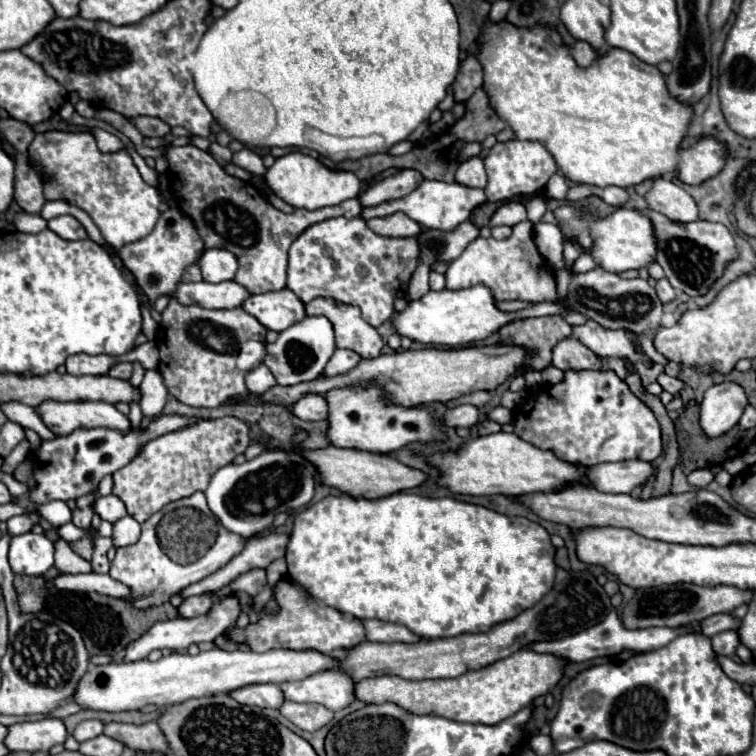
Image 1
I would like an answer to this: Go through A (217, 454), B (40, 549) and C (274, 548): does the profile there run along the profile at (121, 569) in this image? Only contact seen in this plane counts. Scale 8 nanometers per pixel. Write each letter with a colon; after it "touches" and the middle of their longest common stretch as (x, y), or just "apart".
A: touches (168, 503)
B: apart
C: touches (216, 569)

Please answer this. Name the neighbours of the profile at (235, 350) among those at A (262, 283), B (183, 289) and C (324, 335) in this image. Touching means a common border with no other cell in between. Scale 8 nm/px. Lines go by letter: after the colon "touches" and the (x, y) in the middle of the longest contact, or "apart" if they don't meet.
A: apart
B: touches (204, 307)
C: touches (264, 353)

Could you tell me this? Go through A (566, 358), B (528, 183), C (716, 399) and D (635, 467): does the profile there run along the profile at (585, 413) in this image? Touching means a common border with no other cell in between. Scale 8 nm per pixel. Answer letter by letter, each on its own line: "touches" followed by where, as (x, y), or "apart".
A: touches (583, 370)
B: apart
C: apart
D: touches (621, 461)

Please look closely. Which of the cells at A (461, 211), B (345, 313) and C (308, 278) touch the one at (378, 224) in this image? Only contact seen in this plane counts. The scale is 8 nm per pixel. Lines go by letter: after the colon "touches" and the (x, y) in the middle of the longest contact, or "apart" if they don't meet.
A: touches (394, 213)
B: apart
C: touches (386, 235)

